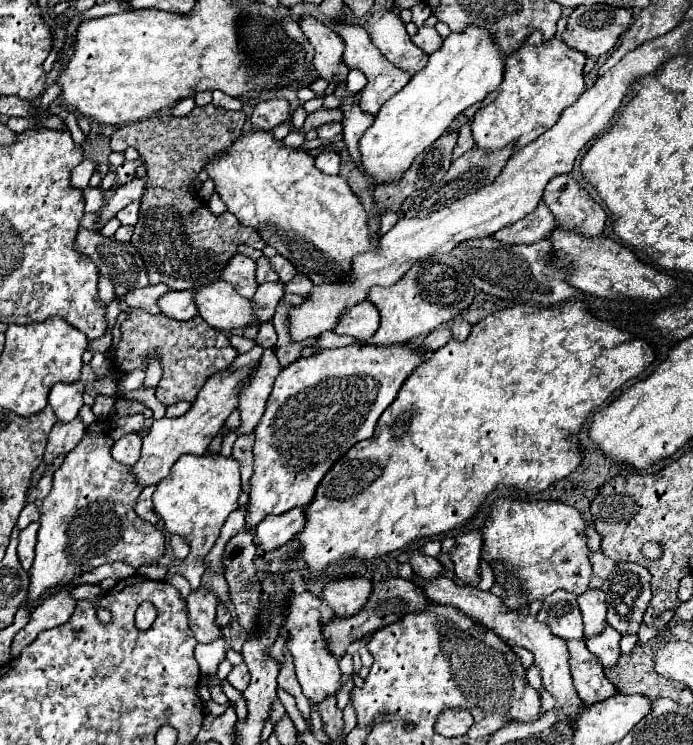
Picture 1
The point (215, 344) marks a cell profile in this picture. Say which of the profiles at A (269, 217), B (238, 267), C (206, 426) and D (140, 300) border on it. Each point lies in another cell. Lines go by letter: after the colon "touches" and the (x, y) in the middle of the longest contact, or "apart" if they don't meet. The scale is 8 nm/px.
A: apart
B: apart
C: touches (204, 383)
D: touches (146, 311)

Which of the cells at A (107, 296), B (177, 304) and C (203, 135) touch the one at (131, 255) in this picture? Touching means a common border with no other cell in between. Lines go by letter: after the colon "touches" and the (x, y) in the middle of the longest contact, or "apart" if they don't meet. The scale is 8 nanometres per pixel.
A: touches (110, 282)
B: apart
C: touches (143, 260)

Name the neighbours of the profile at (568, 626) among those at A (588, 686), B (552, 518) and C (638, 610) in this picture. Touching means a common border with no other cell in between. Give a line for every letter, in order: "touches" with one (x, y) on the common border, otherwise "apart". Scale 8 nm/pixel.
A: touches (573, 638)
B: touches (561, 589)
C: apart

